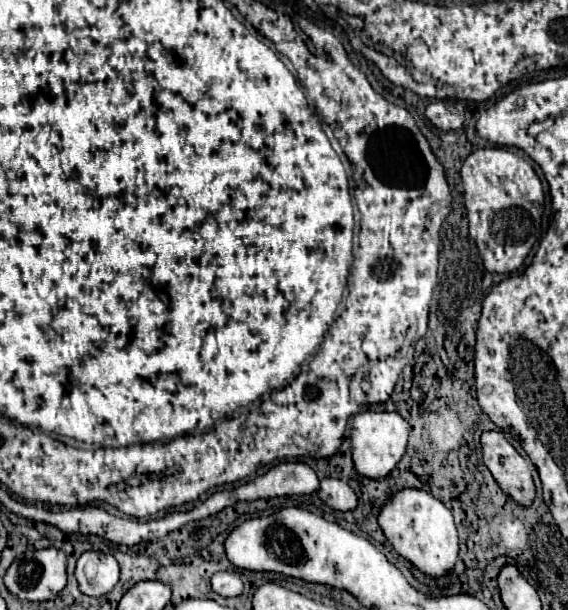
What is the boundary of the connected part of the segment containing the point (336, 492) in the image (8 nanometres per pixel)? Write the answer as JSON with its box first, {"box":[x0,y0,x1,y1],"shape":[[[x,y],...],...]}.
{"box":[319,478,357,512],"shape":[[[335,478],[323,480],[319,488],[319,498],[329,508],[341,510],[341,512],[355,510],[357,506],[357,494],[351,490],[351,486],[345,480],[335,480]]]}

